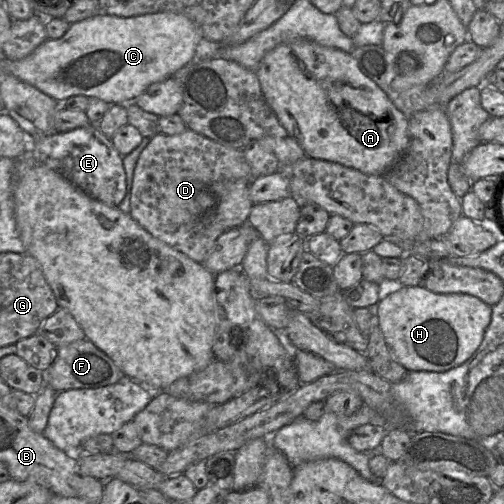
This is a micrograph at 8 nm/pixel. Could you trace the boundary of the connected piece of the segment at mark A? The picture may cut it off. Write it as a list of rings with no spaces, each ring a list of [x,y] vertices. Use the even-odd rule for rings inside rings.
[[[298,40],[280,44],[266,53],[256,74],[267,104],[309,157],[335,162],[368,175],[383,175],[408,147],[410,119],[360,70],[351,53],[310,40]]]

